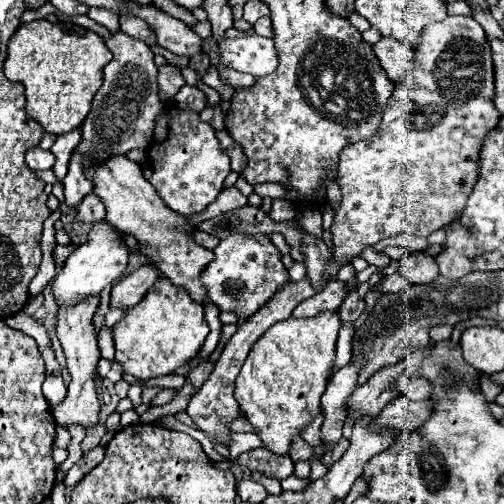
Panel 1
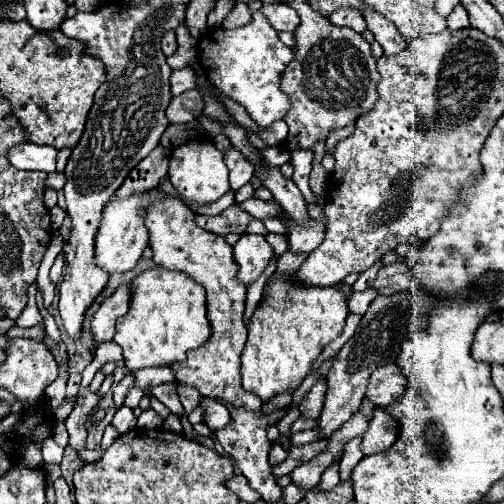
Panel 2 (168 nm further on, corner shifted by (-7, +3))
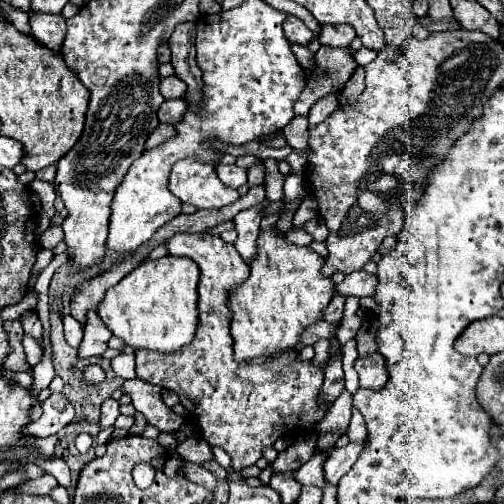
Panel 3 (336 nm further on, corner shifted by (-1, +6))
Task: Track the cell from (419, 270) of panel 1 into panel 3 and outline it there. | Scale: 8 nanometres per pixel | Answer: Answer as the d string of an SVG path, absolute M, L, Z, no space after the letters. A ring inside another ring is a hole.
M366 270L352 272L344 278L342 284L336 284L336 292L342 296L372 296L376 290L376 274L368 274Z

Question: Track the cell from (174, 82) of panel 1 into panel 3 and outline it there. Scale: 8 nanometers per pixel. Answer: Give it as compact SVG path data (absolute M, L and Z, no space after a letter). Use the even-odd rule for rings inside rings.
M168 76L168 78L160 78L160 92L166 100L170 98L182 98L186 92L186 84L178 78L178 76Z

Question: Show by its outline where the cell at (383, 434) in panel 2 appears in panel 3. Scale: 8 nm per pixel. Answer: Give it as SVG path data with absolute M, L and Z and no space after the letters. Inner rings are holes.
M368 438L364 442L348 442L344 448L334 448L330 450L330 456L324 464L324 476L330 484L338 484L338 480L354 466L354 462L358 460L360 452L366 448Z

